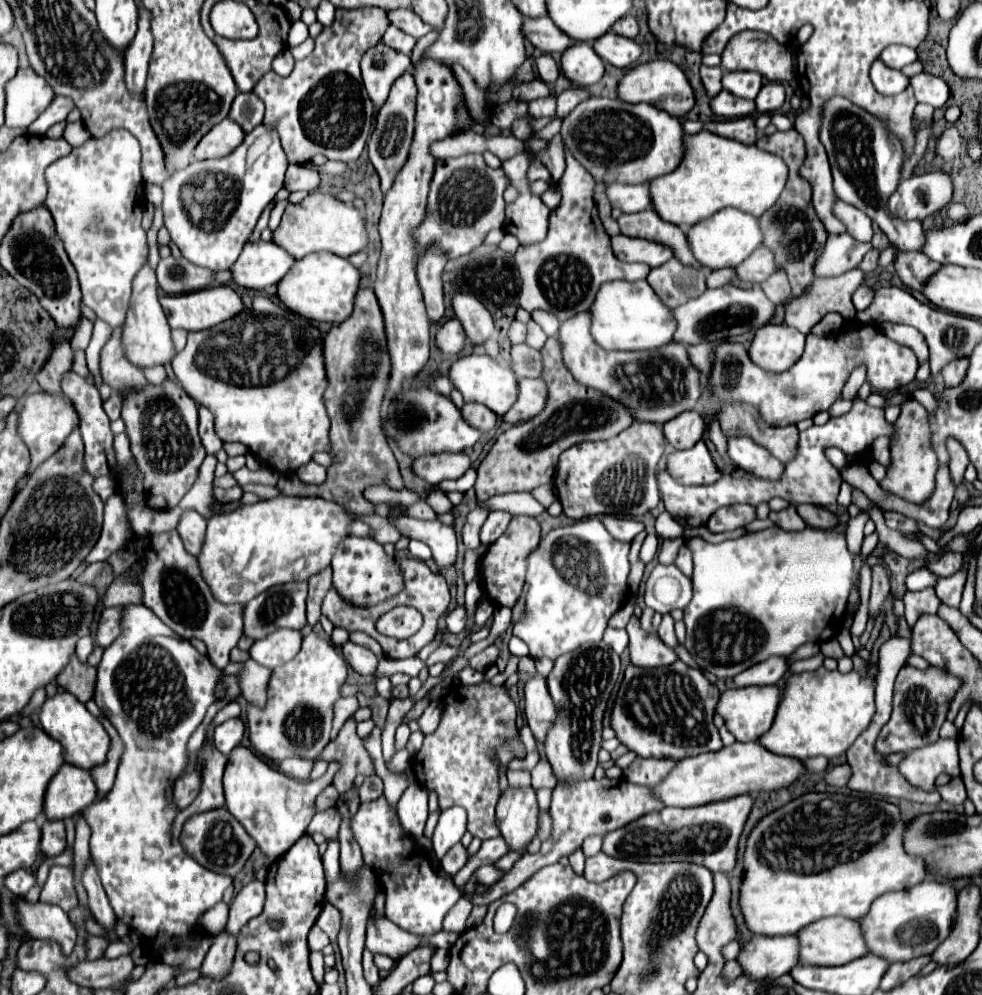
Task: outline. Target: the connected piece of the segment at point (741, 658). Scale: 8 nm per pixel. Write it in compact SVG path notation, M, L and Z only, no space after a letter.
M774 526L720 544L708 544L702 538L692 538L686 544L694 554L694 596L684 608L684 646L696 664L716 678L734 678L770 656L788 658L806 642L834 638L836 634L818 632L824 632L824 628L836 632L840 628L840 622L846 616L848 596L860 582L858 572L854 570L854 554L846 546L846 536L834 530L806 528L802 532L786 532Z

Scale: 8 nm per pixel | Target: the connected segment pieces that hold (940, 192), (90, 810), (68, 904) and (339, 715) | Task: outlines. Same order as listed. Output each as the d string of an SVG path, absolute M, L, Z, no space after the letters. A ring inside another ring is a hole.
M930 172L902 180L890 196L890 212L906 220L922 220L932 216L950 202L952 182L944 172Z
M126 604L120 626L120 636L104 650L104 656L98 664L94 702L118 730L124 742L124 752L112 790L84 808L82 816L92 830L92 860L114 908L116 920L130 930L138 930L144 936L144 948L148 944L150 948L160 948L146 952L158 952L158 960L172 966L176 970L176 978L182 972L200 970L202 960L212 944L212 936L198 932L198 920L206 910L222 902L224 890L232 884L230 876L206 870L186 850L182 850L180 840L172 836L172 822L180 808L172 798L166 796L168 786L172 786L188 766L188 740L202 724L208 708L216 702L216 686L224 674L210 664L208 656L202 656L186 638L178 638L176 632L164 626L164 622L160 622L160 618L156 618L156 614L142 604ZM192 934L200 934L200 940L196 946L186 946L184 940Z
M52 866L46 884L40 892L40 902L56 904L64 912L72 912L78 906L78 894L74 888L72 870L66 866Z
M346 696L346 698L340 698L336 704L334 704L334 718L333 728L331 731L331 740L333 740L338 733L340 728L344 726L344 722L360 708L358 704L358 698L356 696Z

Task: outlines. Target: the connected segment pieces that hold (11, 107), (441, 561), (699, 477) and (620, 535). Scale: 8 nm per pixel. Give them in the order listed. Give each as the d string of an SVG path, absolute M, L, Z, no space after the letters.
M18 70L6 84L6 126L28 128L52 102L52 88L36 72Z
M388 518L388 522L400 532L400 536L418 538L432 550L432 558L438 568L448 568L456 560L456 534L452 526L444 526L442 522L424 522L414 518Z
M704 440L688 450L672 450L668 454L668 472L680 484L712 484L718 482L722 472L716 466Z
M604 516L602 524L606 526L606 530L622 542L632 542L632 538L644 530L644 524L634 520L634 518L618 518L618 516Z

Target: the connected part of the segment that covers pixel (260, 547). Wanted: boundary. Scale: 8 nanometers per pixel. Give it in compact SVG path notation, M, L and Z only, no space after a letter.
M278 496L272 500L242 504L232 512L212 516L208 520L206 538L200 554L196 556L200 574L210 586L212 596L222 604L246 604L264 590L294 580L308 580L312 574L326 568L332 560L336 544L348 536L352 518L342 510L340 504L324 498L302 498L302 496Z

